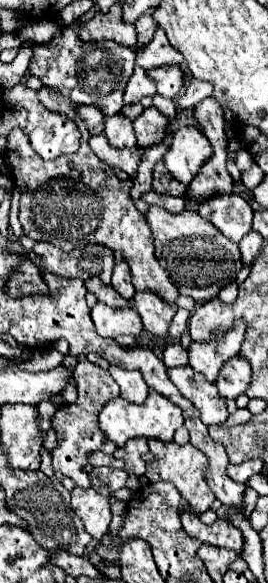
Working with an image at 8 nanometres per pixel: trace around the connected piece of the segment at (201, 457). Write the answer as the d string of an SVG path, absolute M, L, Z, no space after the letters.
M149 439L149 451L153 453L153 461L147 463L147 473L145 473L145 477L149 481L169 481L169 483L173 483L177 487L177 491L181 493L181 497L191 507L191 511L197 513L197 515L211 507L215 497L213 497L213 493L211 493L211 489L205 481L205 471L207 471L207 465L209 465L205 453L201 453L191 443L177 445L175 441L165 443L165 441L159 441L159 439Z

